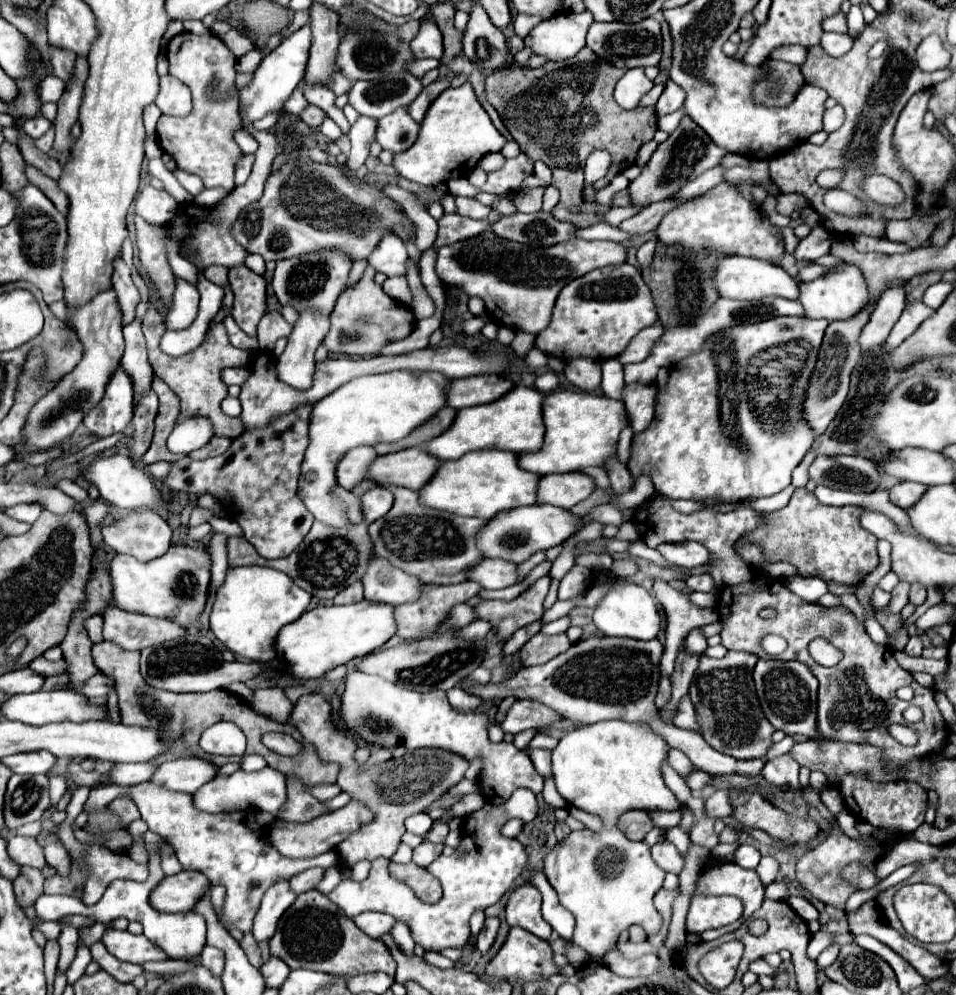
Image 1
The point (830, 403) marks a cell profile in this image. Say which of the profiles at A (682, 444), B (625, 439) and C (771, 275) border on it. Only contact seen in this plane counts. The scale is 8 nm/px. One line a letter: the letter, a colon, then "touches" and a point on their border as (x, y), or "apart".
A: touches (809, 381)
B: apart
C: apart

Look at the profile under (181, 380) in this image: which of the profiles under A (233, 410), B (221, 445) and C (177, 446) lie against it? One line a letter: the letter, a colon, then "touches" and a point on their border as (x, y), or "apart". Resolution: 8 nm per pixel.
A: touches (224, 412)
B: touches (224, 436)
C: touches (204, 417)

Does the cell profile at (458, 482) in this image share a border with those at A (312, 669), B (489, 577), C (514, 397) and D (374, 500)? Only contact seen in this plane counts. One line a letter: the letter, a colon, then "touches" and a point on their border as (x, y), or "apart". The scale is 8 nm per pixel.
A: apart
B: apart
C: touches (480, 450)
D: apart

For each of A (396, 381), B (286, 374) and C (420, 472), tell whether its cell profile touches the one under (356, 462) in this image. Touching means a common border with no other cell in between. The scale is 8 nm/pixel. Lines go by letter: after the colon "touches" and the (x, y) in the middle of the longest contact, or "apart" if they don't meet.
A: touches (343, 457)
B: apart
C: touches (369, 467)

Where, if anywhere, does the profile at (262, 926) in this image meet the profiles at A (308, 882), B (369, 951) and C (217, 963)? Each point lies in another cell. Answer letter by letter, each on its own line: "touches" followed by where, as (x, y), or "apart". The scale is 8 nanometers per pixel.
A: touches (291, 887)
B: touches (281, 916)
C: apart

